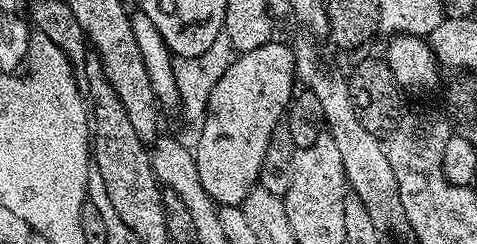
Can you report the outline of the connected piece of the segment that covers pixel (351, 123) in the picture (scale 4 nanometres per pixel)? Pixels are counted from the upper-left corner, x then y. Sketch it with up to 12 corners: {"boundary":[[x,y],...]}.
{"boundary":[[296,44],[296,78],[323,105],[352,194],[382,228],[406,226],[382,140],[349,84]]}

